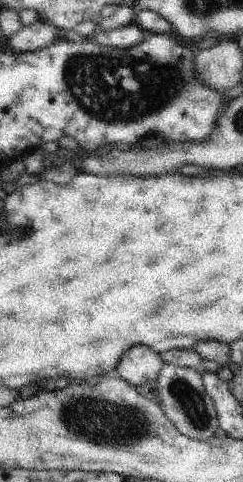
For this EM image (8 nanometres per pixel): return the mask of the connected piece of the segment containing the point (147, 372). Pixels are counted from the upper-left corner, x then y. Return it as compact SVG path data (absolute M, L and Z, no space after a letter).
M136 345L122 355L114 373L136 388L146 382L156 381L163 364L161 354L154 353L150 347Z

